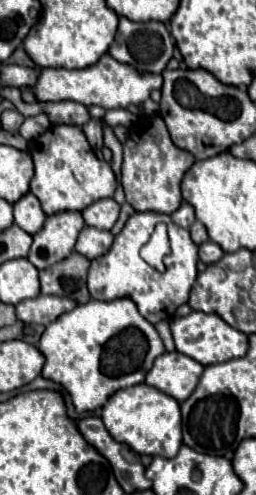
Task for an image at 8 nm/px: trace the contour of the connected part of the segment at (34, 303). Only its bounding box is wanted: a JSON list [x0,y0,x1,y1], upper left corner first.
[16,295,76,325]

